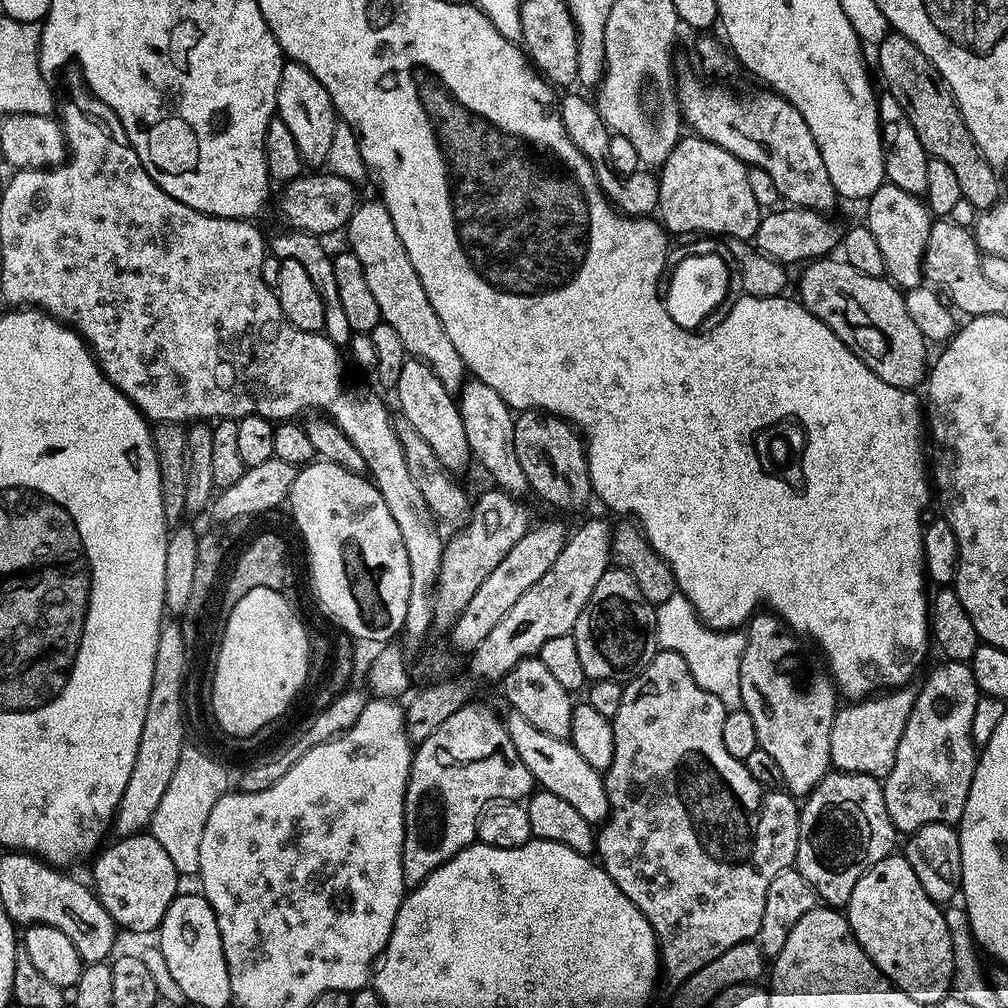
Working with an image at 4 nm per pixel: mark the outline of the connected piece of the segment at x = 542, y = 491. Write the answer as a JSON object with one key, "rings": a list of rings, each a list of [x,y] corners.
{"rings":[[[524,410],[516,416],[514,422],[514,454],[518,454],[518,463],[528,479],[528,487],[537,492],[548,504],[561,508],[564,512],[576,512],[588,504],[588,499],[593,499],[592,483],[588,473],[588,454],[582,437],[568,421],[552,412],[539,410]]]}

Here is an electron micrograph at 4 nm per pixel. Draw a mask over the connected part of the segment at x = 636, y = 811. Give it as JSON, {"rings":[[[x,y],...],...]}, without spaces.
{"rings":[[[657,651],[656,656],[632,680],[624,684],[622,702],[618,705],[618,714],[610,717],[614,732],[614,758],[607,772],[603,773],[604,789],[608,799],[608,819],[596,832],[595,855],[614,886],[638,906],[638,910],[650,922],[656,931],[656,942],[660,949],[660,967],[663,975],[668,975],[672,982],[690,978],[694,970],[702,970],[706,962],[714,962],[718,954],[730,950],[730,946],[738,946],[738,942],[756,940],[762,926],[762,910],[766,910],[766,890],[770,890],[770,882],[778,878],[796,863],[798,850],[798,834],[800,833],[800,808],[797,801],[787,791],[769,790],[754,780],[747,769],[745,761],[733,758],[722,742],[722,722],[726,709],[714,694],[702,690],[689,672],[689,667],[680,654]]]}

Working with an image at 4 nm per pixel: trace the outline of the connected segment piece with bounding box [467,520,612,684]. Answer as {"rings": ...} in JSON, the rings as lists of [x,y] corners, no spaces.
{"rings":[[[588,520],[576,533],[569,535],[564,542],[564,549],[554,558],[554,566],[506,610],[502,622],[486,634],[486,639],[467,657],[468,676],[480,684],[492,684],[503,681],[504,675],[518,662],[539,653],[542,642],[550,638],[567,636],[578,622],[578,614],[590,602],[598,578],[608,571],[612,564],[612,528],[604,520]]]}

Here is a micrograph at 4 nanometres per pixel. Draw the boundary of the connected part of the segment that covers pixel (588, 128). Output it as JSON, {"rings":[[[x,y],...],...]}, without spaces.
{"rings":[[[564,96],[560,100],[560,105],[558,104],[558,111],[566,134],[576,145],[576,149],[592,163],[596,182],[609,201],[626,216],[651,217],[660,207],[659,179],[648,170],[640,170],[644,172],[636,172],[633,176],[626,177],[625,180],[616,176],[615,170],[608,165],[608,155],[612,152],[613,137],[607,126],[600,121],[600,116],[589,101],[587,104],[580,96]]]}

